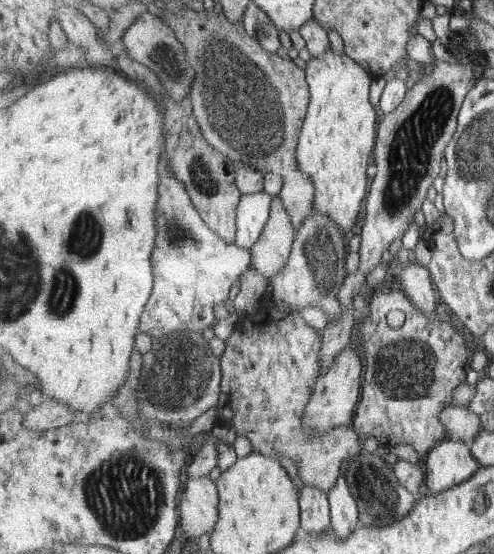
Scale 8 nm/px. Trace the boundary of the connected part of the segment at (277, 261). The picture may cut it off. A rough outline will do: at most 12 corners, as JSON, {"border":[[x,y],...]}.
{"border":[[280,196],[251,247],[256,272],[272,281],[294,243],[292,217]]}

